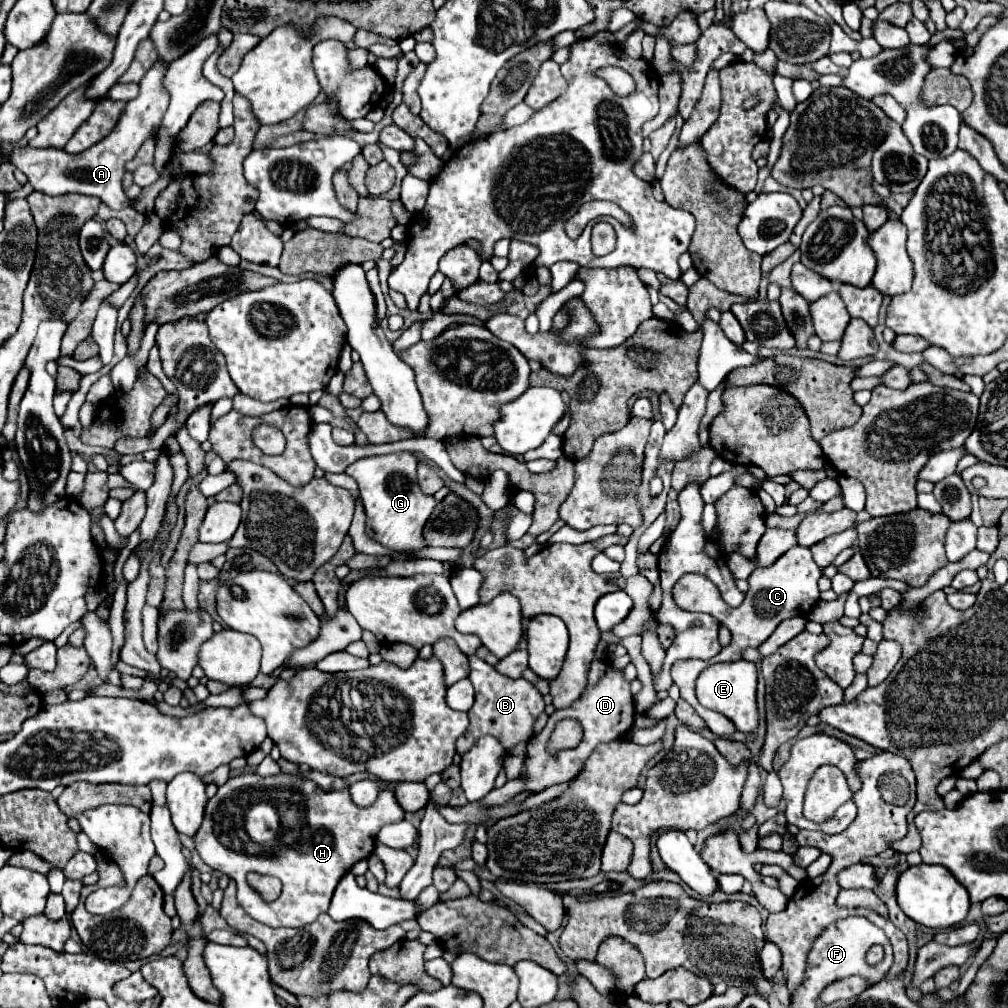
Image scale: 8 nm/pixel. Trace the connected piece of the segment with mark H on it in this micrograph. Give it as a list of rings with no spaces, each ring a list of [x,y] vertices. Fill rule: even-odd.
[[[244,772],[230,778],[226,784],[218,788],[218,792],[208,800],[204,822],[194,836],[196,850],[200,858],[214,870],[224,872],[226,876],[234,878],[238,884],[238,904],[244,908],[248,916],[254,920],[278,928],[290,926],[300,928],[314,922],[320,914],[328,910],[330,898],[338,880],[350,872],[352,864],[368,858],[374,850],[374,840],[378,830],[384,824],[404,820],[404,810],[396,802],[394,790],[382,790],[378,800],[370,808],[358,808],[350,800],[348,790],[322,790],[312,780],[292,774],[276,774],[276,776],[258,776],[256,772]],[[260,872],[270,874],[282,880],[282,894],[278,900],[266,902],[252,886],[248,886],[246,874]]]

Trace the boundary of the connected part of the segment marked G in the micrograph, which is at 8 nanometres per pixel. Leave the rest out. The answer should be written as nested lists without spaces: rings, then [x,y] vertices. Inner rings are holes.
[[[412,452],[360,458],[346,468],[346,474],[358,482],[366,510],[366,534],[382,546],[396,552],[418,552],[426,548],[424,524],[432,514],[436,500],[422,494],[416,480],[416,458]]]

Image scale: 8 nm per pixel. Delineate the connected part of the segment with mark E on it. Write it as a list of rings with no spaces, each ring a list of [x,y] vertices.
[[[736,660],[726,664],[712,664],[698,676],[696,696],[704,708],[710,708],[728,716],[740,732],[752,732],[758,728],[756,684],[758,684],[758,668],[754,662]]]

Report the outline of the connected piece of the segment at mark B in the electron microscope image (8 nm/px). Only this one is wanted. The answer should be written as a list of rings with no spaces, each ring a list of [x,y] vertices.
[[[470,656],[468,680],[472,682],[472,686],[476,690],[476,702],[468,712],[470,726],[468,726],[466,734],[460,736],[456,742],[458,754],[468,752],[474,746],[474,742],[478,742],[478,738],[482,738],[482,736],[498,738],[498,742],[502,744],[504,750],[512,750],[514,746],[528,742],[534,736],[534,722],[544,712],[544,706],[546,706],[544,698],[536,690],[536,686],[532,686],[524,678],[516,680],[516,678],[506,678],[504,674],[498,674],[498,670],[494,666],[480,660],[478,656]]]

